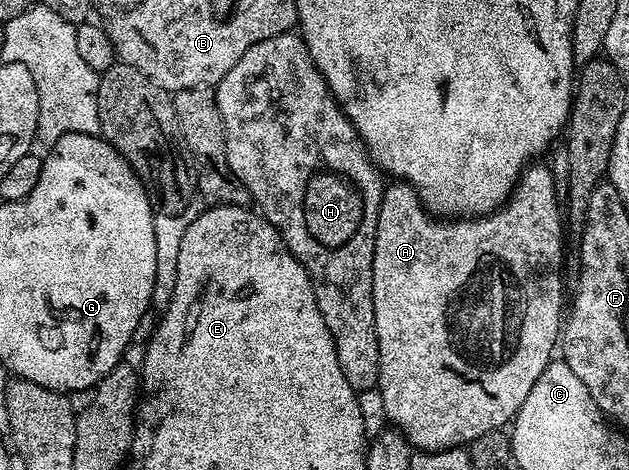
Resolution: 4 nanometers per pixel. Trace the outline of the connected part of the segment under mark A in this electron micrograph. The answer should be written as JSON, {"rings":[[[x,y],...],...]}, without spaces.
{"rings":[[[530,164],[523,169],[522,177],[518,179],[518,185],[513,194],[510,195],[505,206],[499,206],[493,214],[483,214],[476,218],[460,218],[457,220],[443,220],[430,213],[423,206],[418,198],[416,191],[407,186],[405,182],[398,180],[393,184],[387,185],[382,191],[382,202],[380,203],[380,212],[378,213],[378,231],[374,237],[374,259],[372,260],[372,296],[374,297],[374,311],[376,312],[376,336],[378,337],[378,347],[380,348],[380,376],[378,377],[377,390],[382,394],[384,400],[384,412],[386,413],[386,422],[391,427],[397,428],[407,442],[415,451],[423,450],[453,450],[455,448],[465,447],[467,444],[475,442],[484,432],[493,430],[502,430],[506,425],[513,423],[518,415],[518,410],[528,400],[528,392],[532,392],[532,384],[540,380],[540,372],[555,357],[556,347],[560,342],[560,331],[564,326],[564,306],[562,310],[562,222],[564,226],[564,214],[558,211],[558,194],[554,191],[554,174],[546,166],[539,164]]]}

